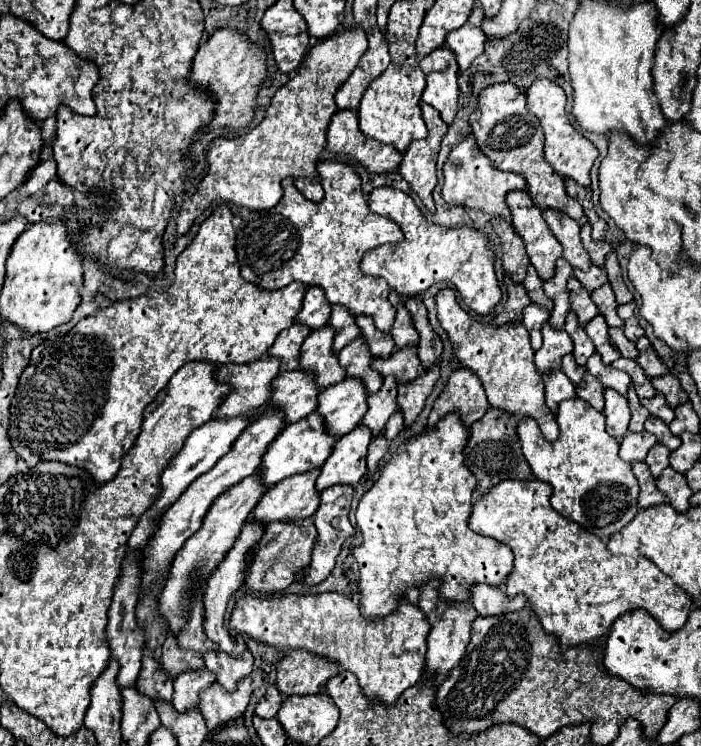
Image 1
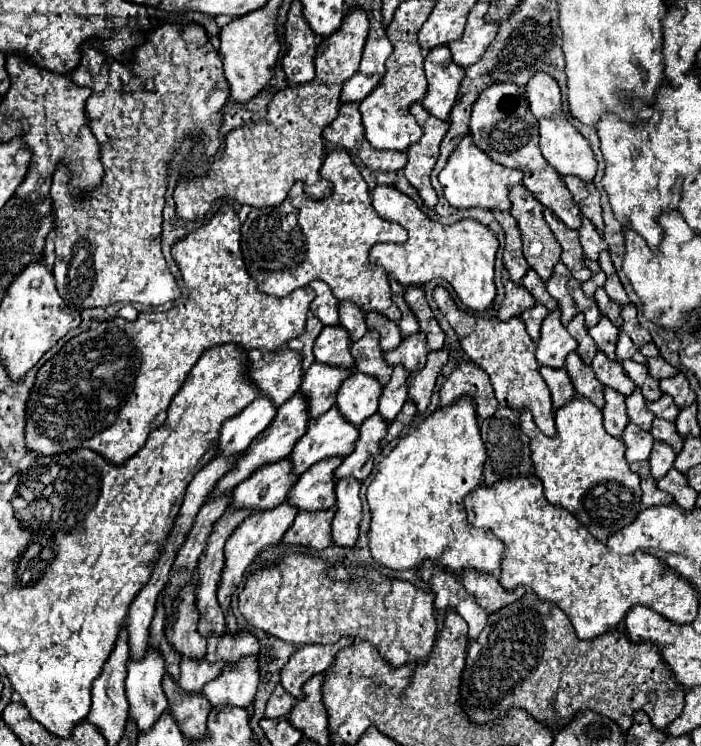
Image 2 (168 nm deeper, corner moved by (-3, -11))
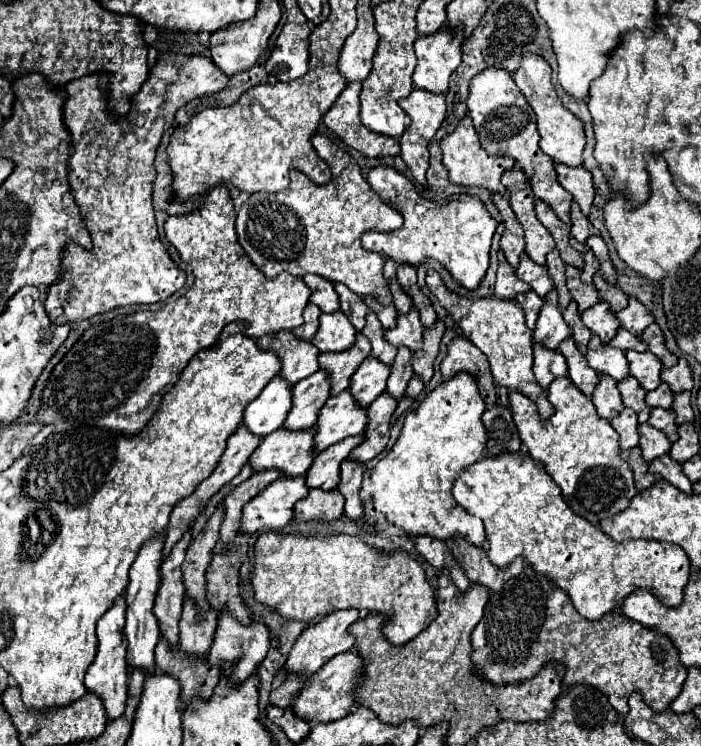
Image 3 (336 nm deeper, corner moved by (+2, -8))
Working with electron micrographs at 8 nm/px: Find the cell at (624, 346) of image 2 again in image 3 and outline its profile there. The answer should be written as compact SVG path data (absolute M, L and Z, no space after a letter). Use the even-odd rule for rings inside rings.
M626 328L618 330L618 334L610 340L610 346L620 348L620 350L636 350L636 352L646 352L648 350L644 340L634 336L634 334L630 334Z

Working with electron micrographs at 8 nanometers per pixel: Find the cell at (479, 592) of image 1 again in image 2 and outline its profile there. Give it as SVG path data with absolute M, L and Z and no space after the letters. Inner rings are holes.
M469 569L463 573L463 587L467 589L469 595L475 597L475 601L479 601L479 607L485 607L487 613L495 613L501 607L519 601L525 595L523 587L517 587L515 591L505 591L497 577L493 575L479 575L477 571Z

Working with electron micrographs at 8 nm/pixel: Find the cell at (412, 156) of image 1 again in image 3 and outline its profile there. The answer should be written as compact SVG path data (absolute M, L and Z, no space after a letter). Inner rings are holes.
M414 88L410 92L410 96L402 98L400 108L410 116L410 126L404 130L404 134L400 136L400 148L402 148L402 160L408 164L414 180L418 184L422 184L424 188L426 184L426 170L428 170L428 144L432 140L432 136L436 134L436 130L440 128L444 116L446 116L446 102L444 96L434 96L432 92L422 92L420 88Z

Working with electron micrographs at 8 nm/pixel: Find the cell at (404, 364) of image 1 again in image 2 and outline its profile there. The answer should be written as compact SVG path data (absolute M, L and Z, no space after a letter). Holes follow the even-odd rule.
M419 331L417 335L403 339L397 349L387 351L385 361L391 367L403 365L409 373L415 373L415 371L423 369L423 363L427 363L427 353L429 353L429 349L425 343L425 333Z

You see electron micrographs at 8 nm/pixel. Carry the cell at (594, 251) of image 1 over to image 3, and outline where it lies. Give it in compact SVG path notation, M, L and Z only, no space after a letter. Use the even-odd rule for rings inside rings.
M574 202L572 204L572 236L580 242L580 244L584 244L586 242L586 238L592 234L592 224L588 222L588 218L580 212L580 206Z

